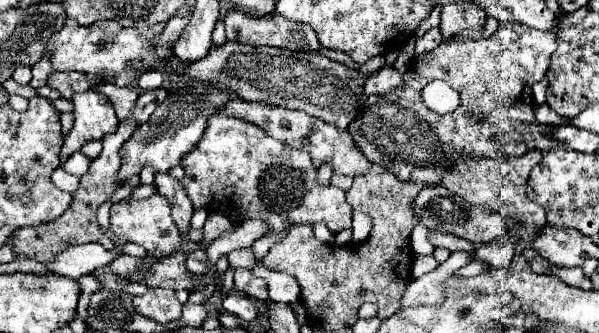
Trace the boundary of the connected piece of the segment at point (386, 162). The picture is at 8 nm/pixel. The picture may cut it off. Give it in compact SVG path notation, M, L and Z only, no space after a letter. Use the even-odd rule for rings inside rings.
M500 23L496 33L488 39L454 41L452 37L450 41L432 49L430 53L422 53L412 59L408 71L404 73L406 85L386 95L370 95L366 99L364 111L350 123L348 131L372 163L392 169L400 179L412 179L424 185L440 185L444 171L450 169L460 155L496 157L498 151L522 155L534 147L538 151L548 151L558 143L550 137L544 137L548 127L538 125L534 119L532 83L540 81L546 75L554 47L556 35L552 31L538 31L522 23ZM436 79L446 81L450 87L454 87L454 91L460 93L460 105L452 113L436 115L422 101L422 89Z

